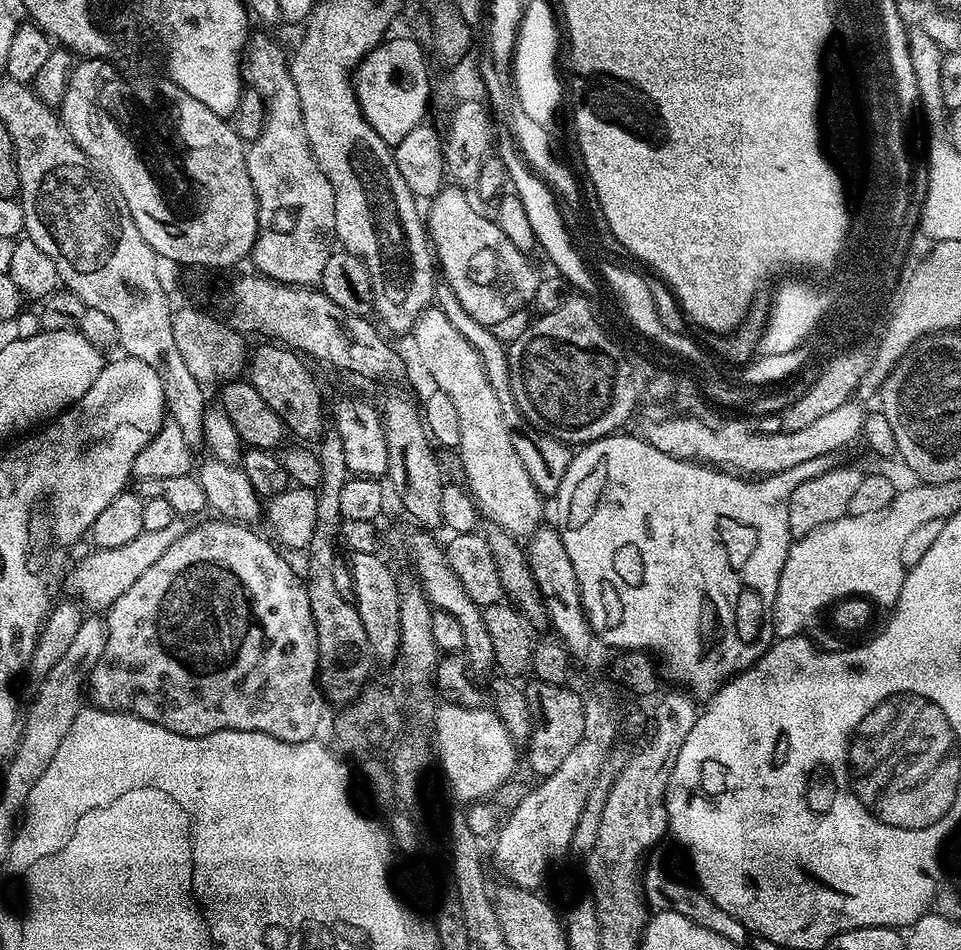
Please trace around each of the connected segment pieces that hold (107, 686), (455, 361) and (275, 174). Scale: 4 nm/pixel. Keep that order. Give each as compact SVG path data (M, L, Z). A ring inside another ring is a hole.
M211 518L205 524L189 527L186 534L182 534L118 598L106 609L106 623L108 633L106 634L106 648L102 650L100 661L94 666L90 681L90 700L95 707L105 708L108 712L129 712L132 716L140 716L152 724L162 726L174 734L183 736L205 736L214 734L218 730L250 730L270 734L284 742L306 742L317 739L316 731L324 720L324 706L326 699L321 691L320 682L317 677L319 670L318 638L315 634L315 622L311 617L310 600L307 597L305 581L294 569L288 565L288 560L283 556L285 553L267 535L259 536L251 532L251 527L243 526L241 523L225 520L223 518Z
M437 306L425 308L412 328L410 339L416 343L416 356L432 375L436 383L433 385L448 395L458 409L458 427L462 430L458 455L464 467L463 479L476 501L479 515L483 519L485 516L499 531L517 538L531 537L541 527L540 515L544 512L545 501L534 482L530 482L530 474L526 474L526 466L522 466L514 442L510 442L508 427L498 406L498 394L494 394L494 386L490 386L490 378L486 378L482 358L478 358L474 346L454 330Z
M270 35L249 39L242 53L242 80L257 92L264 101L264 126L258 139L247 145L247 163L250 182L256 191L257 238L250 255L256 263L255 271L280 284L294 284L297 288L319 285L326 258L334 250L334 190L322 174L306 138L306 122L302 122L302 108L298 102L298 90L294 90L294 78L285 49Z

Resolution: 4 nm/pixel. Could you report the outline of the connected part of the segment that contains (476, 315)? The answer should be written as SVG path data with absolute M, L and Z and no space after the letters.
M445 186L441 188L438 195L431 197L429 204L432 205L429 206L428 212L426 208L426 231L439 275L443 283L457 295L462 309L474 318L474 322L496 320L499 325L503 325L519 308L524 308L527 304L529 307L535 301L541 273L536 272L535 266L528 261L529 253L518 250L518 246L514 246L514 242L510 242L510 238L502 234L496 221L487 221L473 211L467 202L465 189Z

